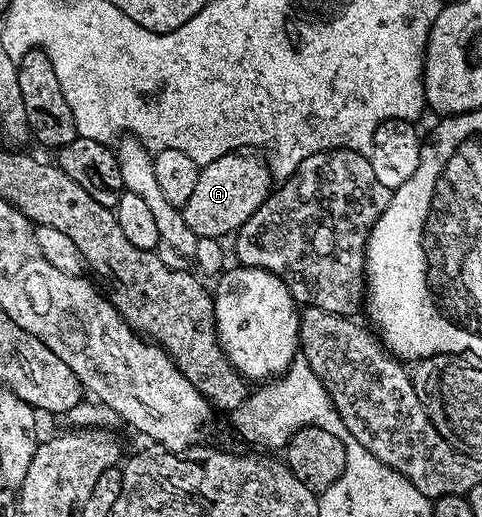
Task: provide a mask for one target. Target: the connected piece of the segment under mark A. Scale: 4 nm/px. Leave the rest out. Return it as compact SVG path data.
M246 150L234 151L199 167L196 187L192 189L188 202L181 208L188 230L192 230L200 238L218 240L223 238L222 236L228 235L227 237L229 237L231 234L237 233L238 228L244 226L244 222L248 222L248 218L252 218L252 214L256 214L256 210L266 201L266 197L272 191L272 183L270 184L272 173L264 163L263 157L261 160L258 156L262 157Z

